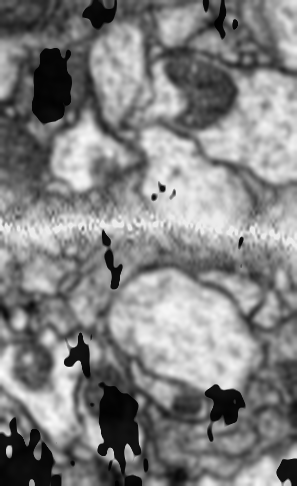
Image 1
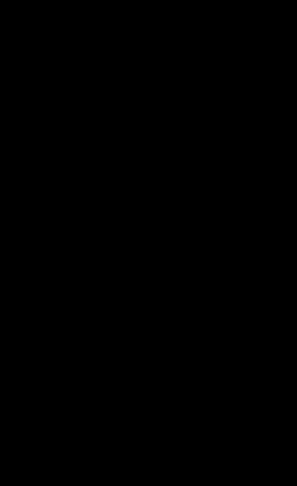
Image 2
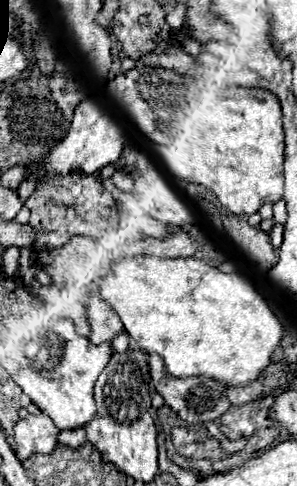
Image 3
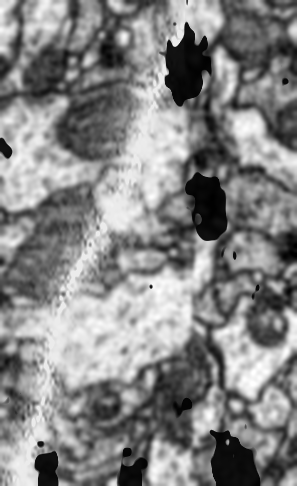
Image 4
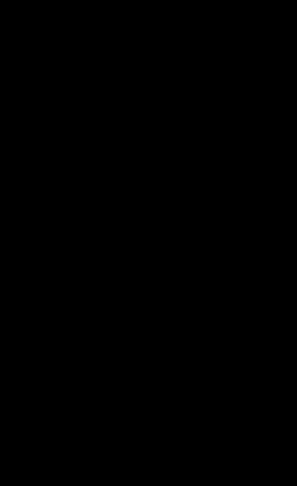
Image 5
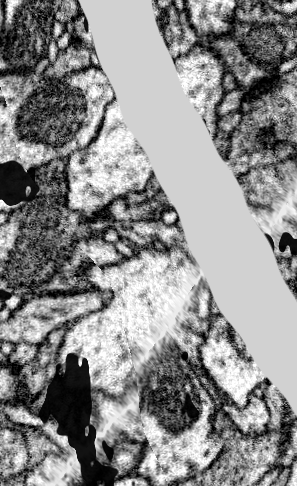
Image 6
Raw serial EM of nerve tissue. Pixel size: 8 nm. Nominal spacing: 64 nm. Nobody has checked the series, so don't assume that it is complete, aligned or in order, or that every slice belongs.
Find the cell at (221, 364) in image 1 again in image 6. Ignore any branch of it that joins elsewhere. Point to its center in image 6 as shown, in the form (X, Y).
(139, 302)

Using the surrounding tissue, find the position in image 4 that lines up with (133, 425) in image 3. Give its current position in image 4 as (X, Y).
(173, 436)

